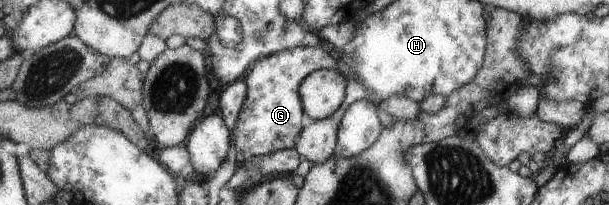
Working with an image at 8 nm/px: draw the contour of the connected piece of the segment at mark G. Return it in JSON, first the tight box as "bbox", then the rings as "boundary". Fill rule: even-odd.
{"bbox":[233,45,349,157],"boundary":[[[319,45],[282,50],[253,63],[245,78],[247,94],[233,132],[233,144],[239,156],[249,153],[251,157],[261,157],[279,149],[295,148],[304,129],[299,87],[308,74],[319,69],[337,69],[349,77],[345,67]]]}

